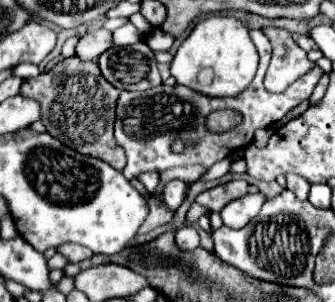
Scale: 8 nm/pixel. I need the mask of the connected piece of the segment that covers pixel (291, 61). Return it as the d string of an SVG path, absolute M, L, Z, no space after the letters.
M262 28L262 30L266 32L274 48L264 85L268 91L282 92L308 72L308 68L312 68L314 62L306 58L306 52L294 42L288 30L280 30L280 28Z

